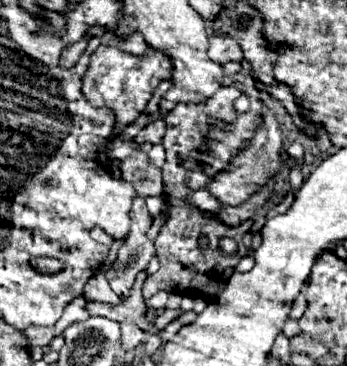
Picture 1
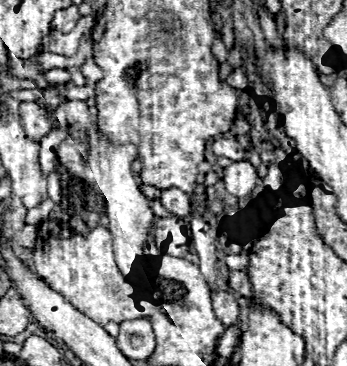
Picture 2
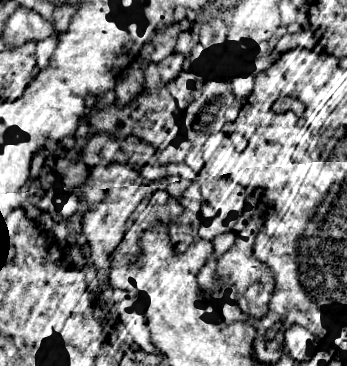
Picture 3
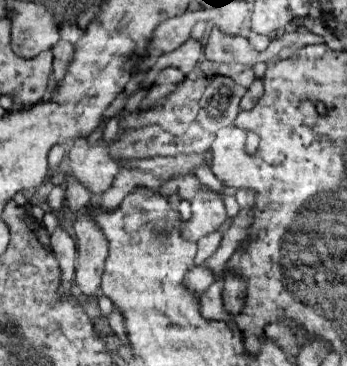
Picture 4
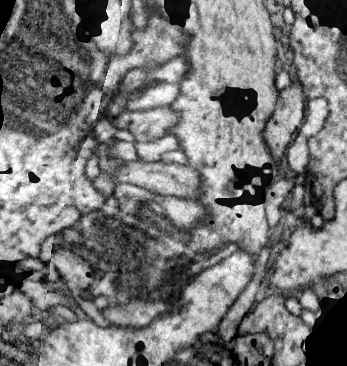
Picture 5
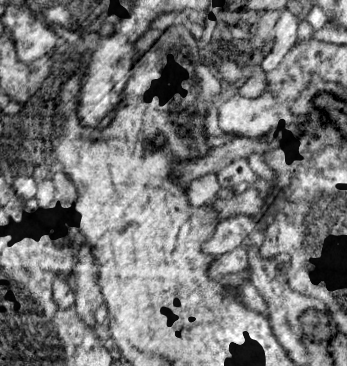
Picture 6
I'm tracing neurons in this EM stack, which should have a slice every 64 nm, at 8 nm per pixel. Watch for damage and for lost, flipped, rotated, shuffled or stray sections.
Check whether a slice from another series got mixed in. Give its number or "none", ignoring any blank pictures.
2

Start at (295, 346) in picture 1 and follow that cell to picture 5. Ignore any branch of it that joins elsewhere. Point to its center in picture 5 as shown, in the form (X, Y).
(292, 340)

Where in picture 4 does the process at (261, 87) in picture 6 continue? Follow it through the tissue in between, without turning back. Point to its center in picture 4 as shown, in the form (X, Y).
(255, 92)

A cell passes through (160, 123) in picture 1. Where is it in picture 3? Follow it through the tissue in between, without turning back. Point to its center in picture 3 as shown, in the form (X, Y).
(228, 199)

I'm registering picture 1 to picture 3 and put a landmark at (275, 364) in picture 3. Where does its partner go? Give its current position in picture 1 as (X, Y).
(83, 4)

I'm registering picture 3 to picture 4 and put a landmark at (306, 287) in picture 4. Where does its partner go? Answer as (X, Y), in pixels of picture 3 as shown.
(323, 286)

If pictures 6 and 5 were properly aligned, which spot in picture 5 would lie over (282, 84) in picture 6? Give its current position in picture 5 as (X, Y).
(25, 236)

